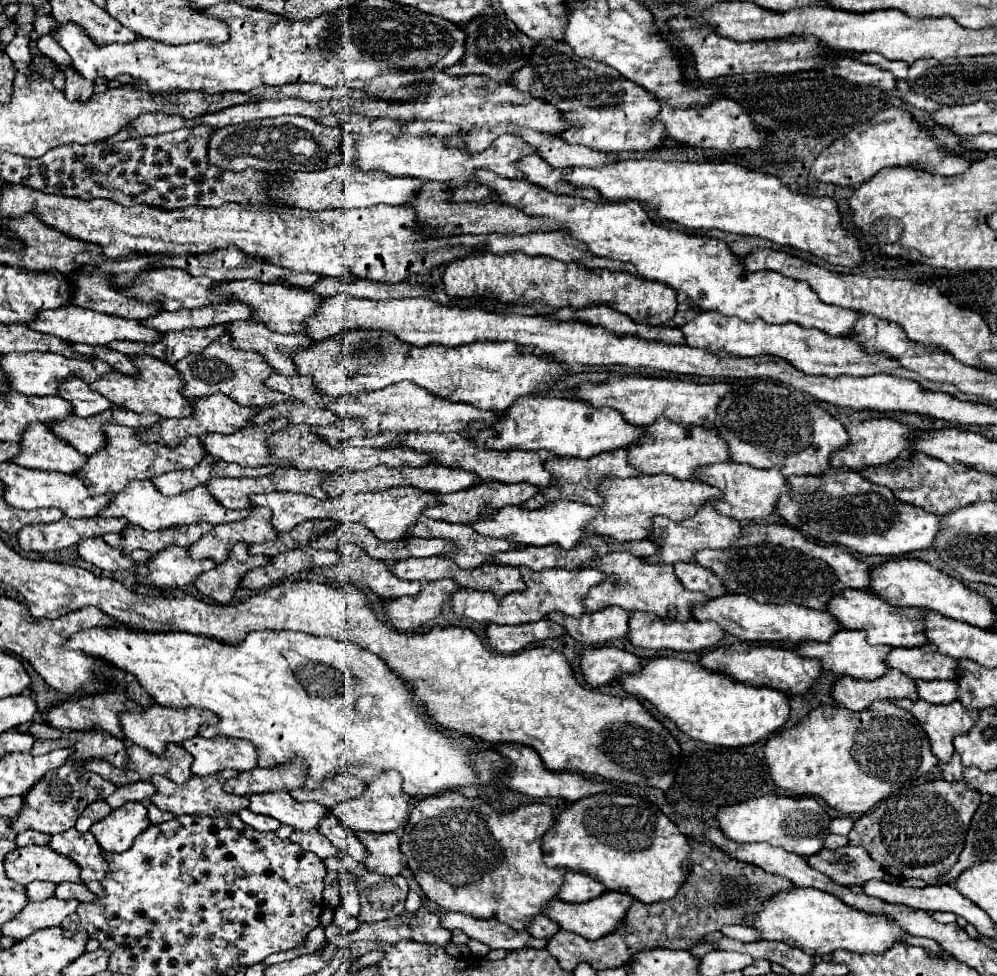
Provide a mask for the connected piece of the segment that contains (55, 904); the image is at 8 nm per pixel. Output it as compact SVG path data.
M45 899L45 901L33 901L19 913L19 917L11 919L7 925L3 925L3 935L13 939L25 939L33 935L39 929L61 925L67 915L71 915L77 909L79 901L75 899Z

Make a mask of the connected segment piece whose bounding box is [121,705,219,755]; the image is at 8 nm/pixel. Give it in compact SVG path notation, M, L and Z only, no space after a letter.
M153 705L153 707L145 707L143 713L123 713L121 717L123 721L123 731L127 733L127 739L149 749L155 755L163 755L169 743L183 743L191 737L199 735L199 727L209 723L209 725L217 725L219 717L215 713L203 711L203 709L169 709L163 705Z

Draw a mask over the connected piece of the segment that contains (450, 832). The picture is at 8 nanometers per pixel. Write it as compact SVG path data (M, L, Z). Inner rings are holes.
M445 793L443 797L427 797L419 801L401 835L401 849L417 883L427 899L443 909L467 913L479 919L495 919L515 931L527 931L529 923L541 915L551 899L557 897L567 869L549 869L543 863L541 839L553 825L551 807L543 803L521 805L515 811L495 813L491 805L483 805L479 797L463 797L461 793Z

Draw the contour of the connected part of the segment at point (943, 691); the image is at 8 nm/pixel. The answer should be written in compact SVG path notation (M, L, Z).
M917 681L917 689L919 689L919 697L929 703L949 705L951 701L959 699L957 681Z

